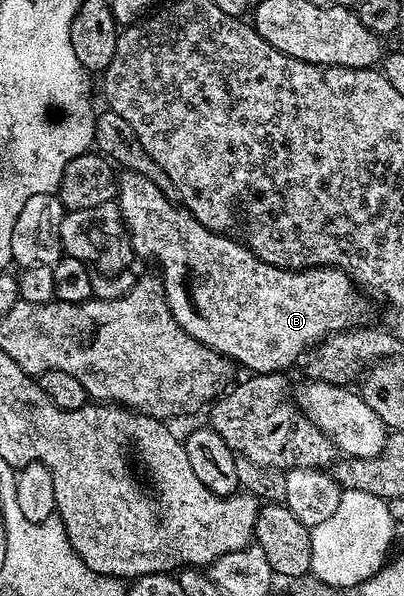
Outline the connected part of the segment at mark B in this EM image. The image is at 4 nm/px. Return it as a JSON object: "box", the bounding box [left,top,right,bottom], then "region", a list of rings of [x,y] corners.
{"box":[116,171,367,375],"region":[[[126,171],[123,176],[116,183],[116,202],[130,236],[133,254],[137,258],[139,255],[142,259],[155,259],[162,263],[160,278],[162,286],[166,288],[166,304],[184,335],[191,335],[217,355],[233,359],[239,368],[247,367],[247,372],[272,375],[282,373],[298,358],[301,360],[326,338],[349,332],[361,324],[358,322],[366,311],[367,296],[349,275],[335,267],[291,271],[285,267],[268,265],[257,259],[250,248],[237,238],[230,239],[234,237],[209,231],[200,225],[200,221],[196,221],[185,207],[172,201],[171,196],[165,195],[155,183],[148,181],[148,177],[135,171]]]}

